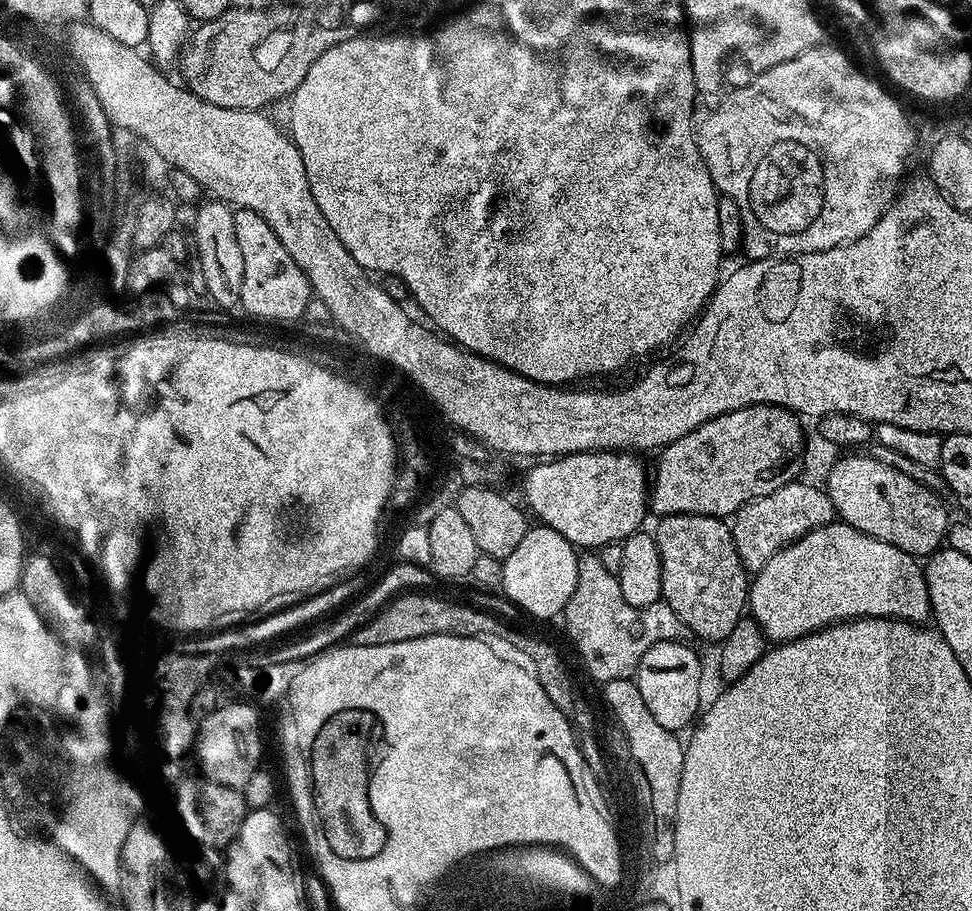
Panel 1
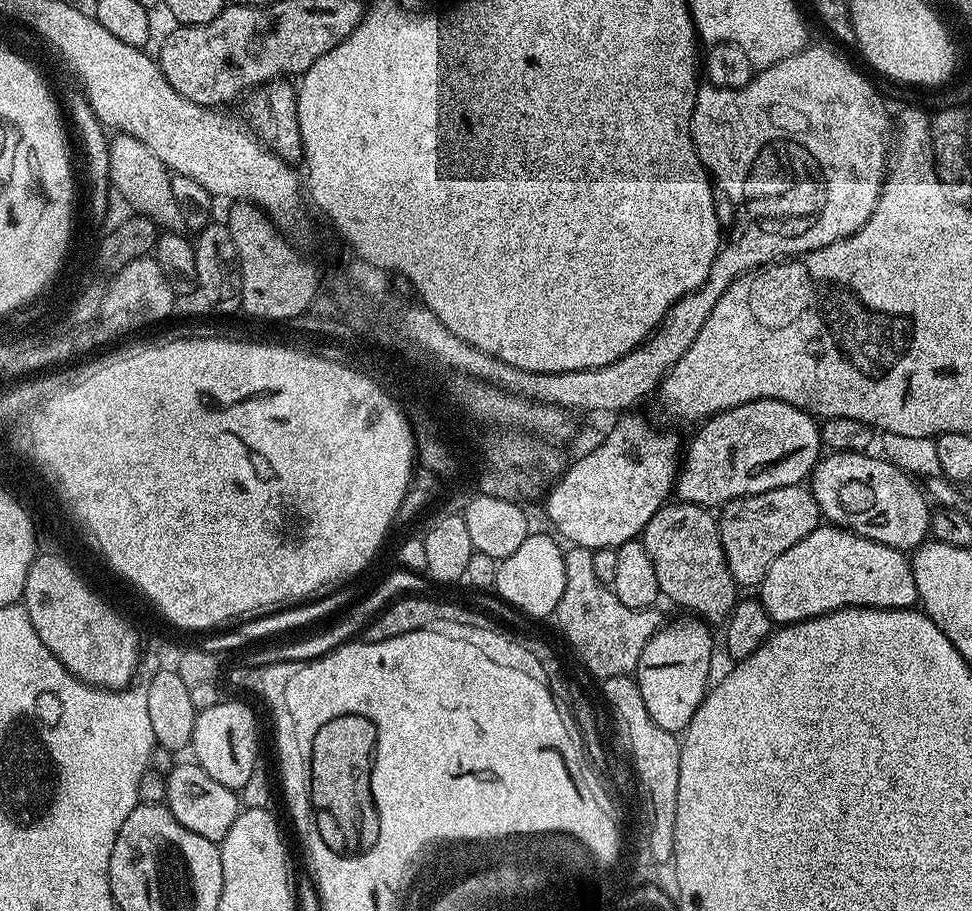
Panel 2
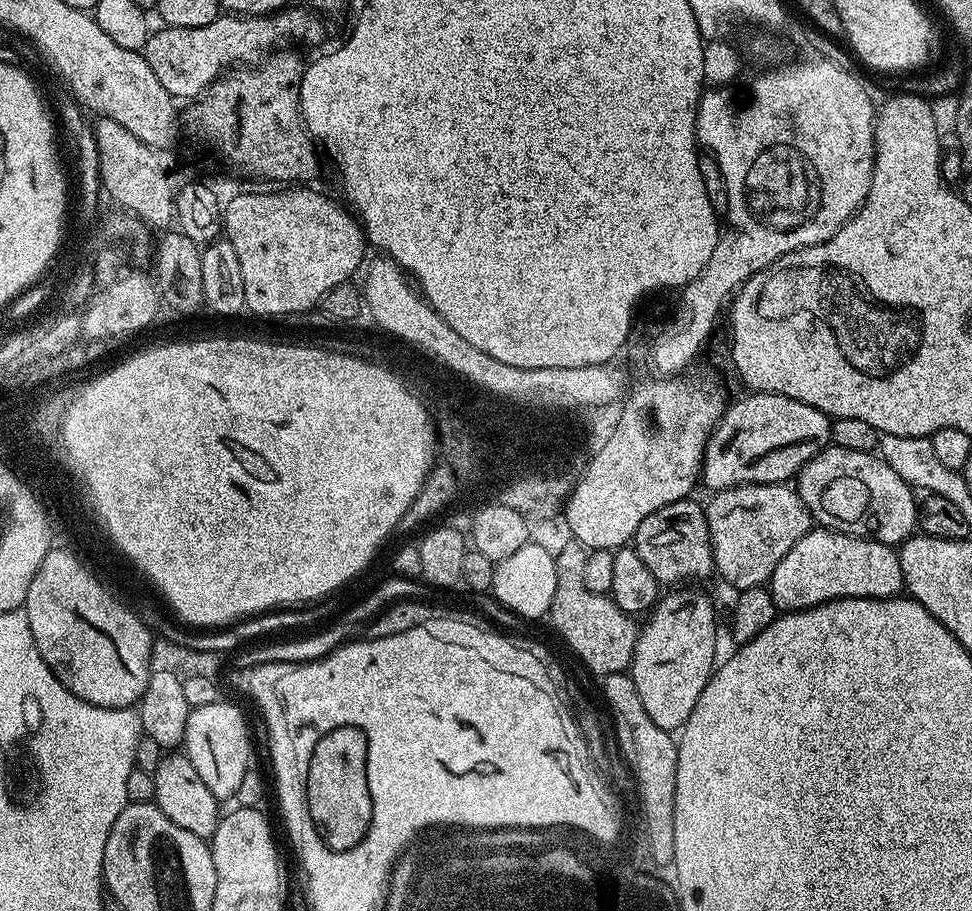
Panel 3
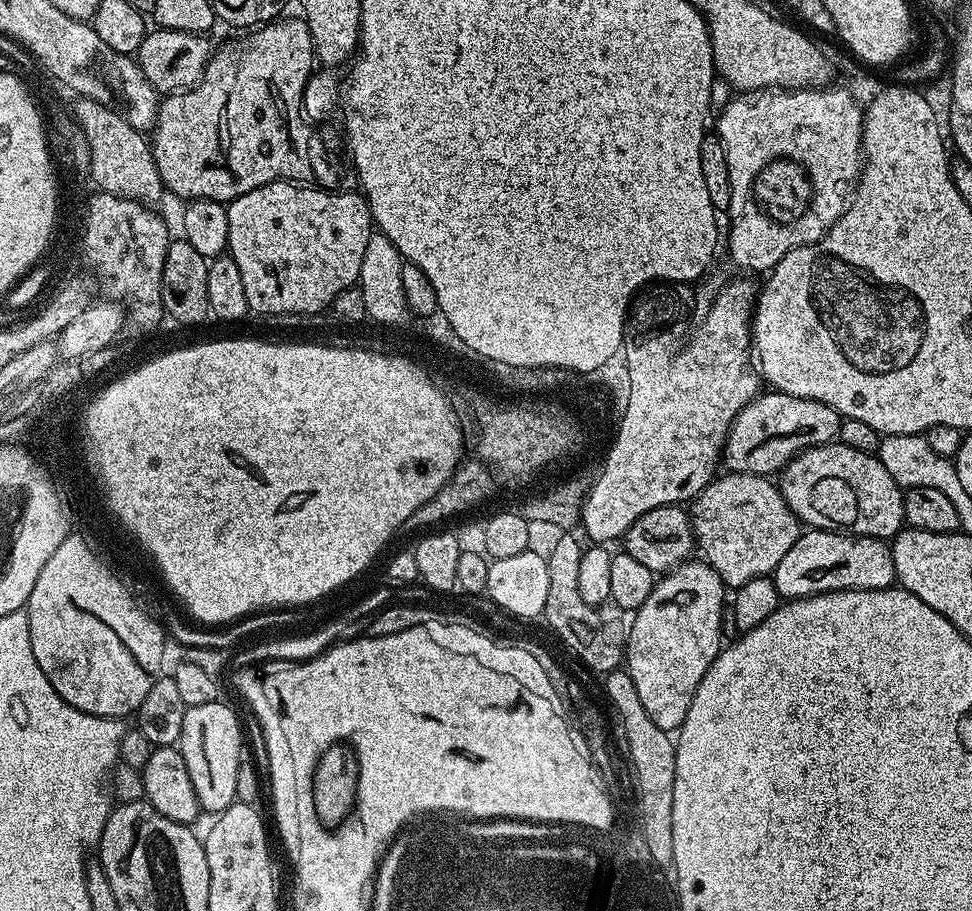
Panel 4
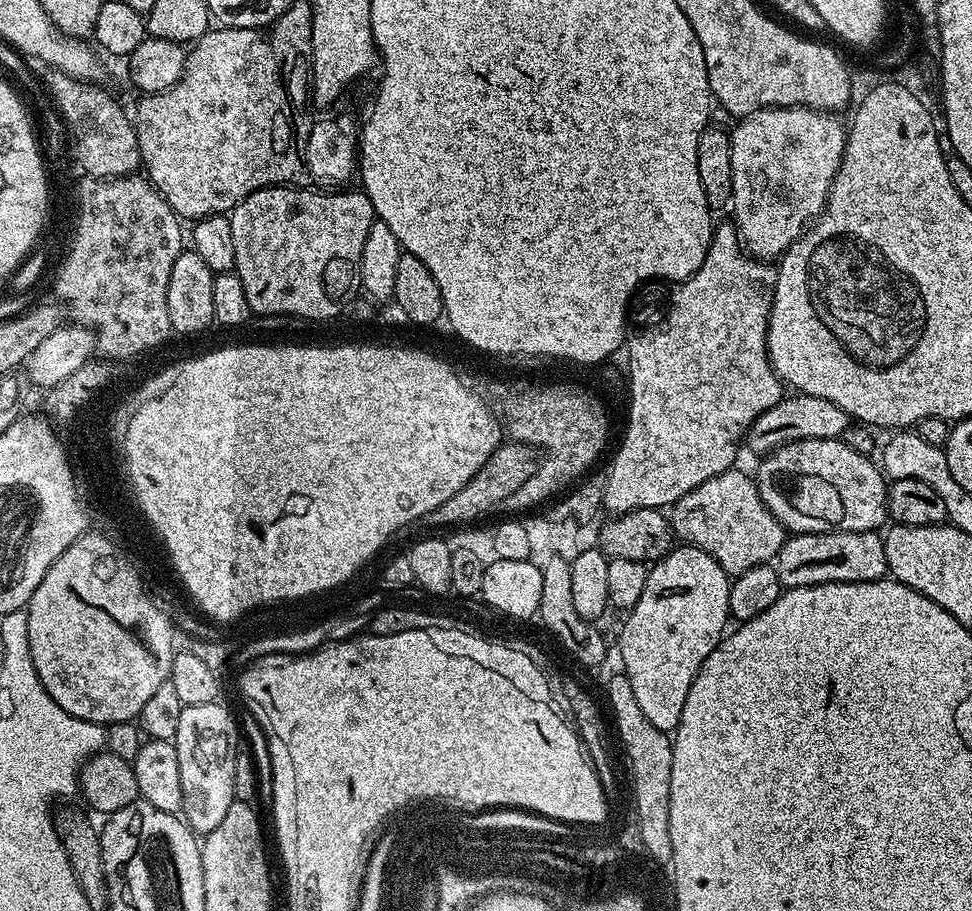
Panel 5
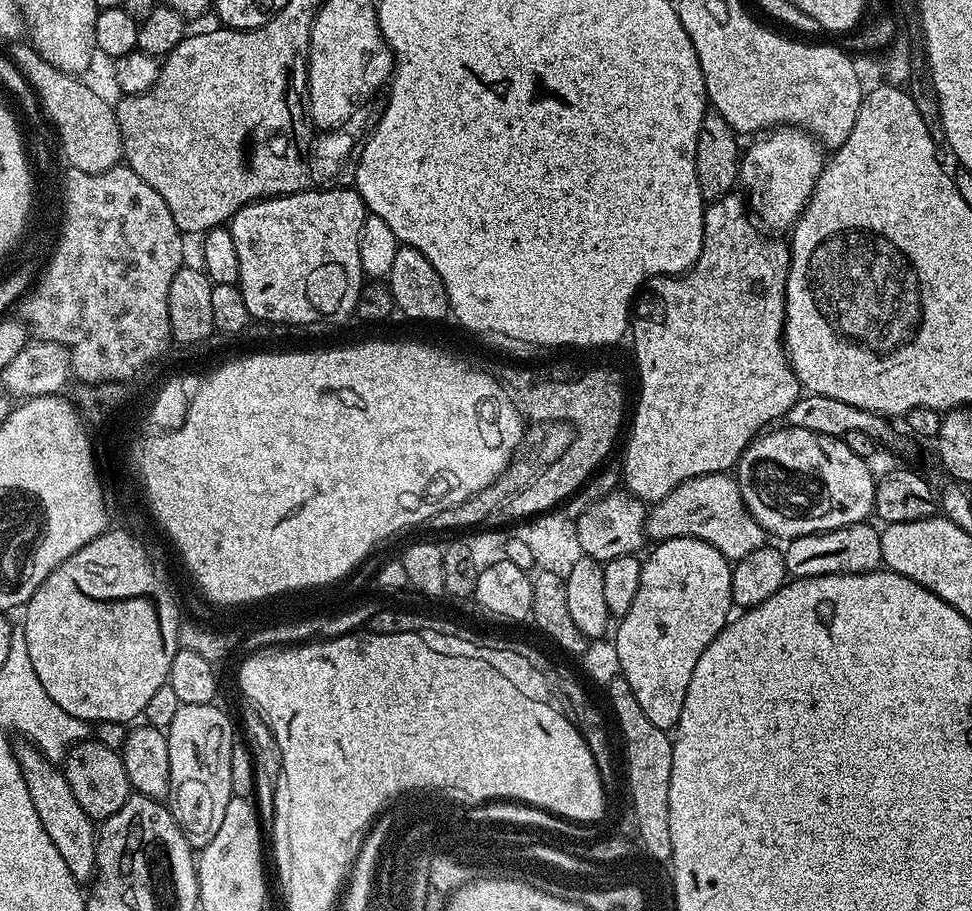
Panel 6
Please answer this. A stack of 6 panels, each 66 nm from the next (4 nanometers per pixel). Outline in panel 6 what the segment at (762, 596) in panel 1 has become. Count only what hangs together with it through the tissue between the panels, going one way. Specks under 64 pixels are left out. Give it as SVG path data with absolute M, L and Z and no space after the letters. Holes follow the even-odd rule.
M872 522L851 524L845 528L815 532L809 536L797 536L795 540L787 541L783 554L789 577L792 578L875 572L884 562L880 528Z

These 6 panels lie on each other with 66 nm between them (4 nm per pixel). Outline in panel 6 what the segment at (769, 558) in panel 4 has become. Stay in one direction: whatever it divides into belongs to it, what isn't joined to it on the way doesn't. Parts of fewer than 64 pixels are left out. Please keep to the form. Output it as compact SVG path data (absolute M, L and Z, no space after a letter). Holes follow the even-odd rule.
M728 472L690 478L670 490L666 498L655 501L648 508L646 536L652 542L670 538L698 538L702 542L710 542L714 550L721 552L730 562L746 558L746 554L766 544L763 526L750 514L746 502L742 502L736 477Z

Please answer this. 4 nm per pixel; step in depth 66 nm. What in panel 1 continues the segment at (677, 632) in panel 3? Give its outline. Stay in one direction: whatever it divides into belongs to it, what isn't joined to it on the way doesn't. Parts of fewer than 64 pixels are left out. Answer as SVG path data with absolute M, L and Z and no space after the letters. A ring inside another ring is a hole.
M667 640L650 646L650 650L642 654L642 662L636 668L634 679L650 714L654 714L654 718L660 725L666 726L666 730L680 734L684 727L687 729L697 719L701 711L700 679L703 676L700 656L688 642Z

